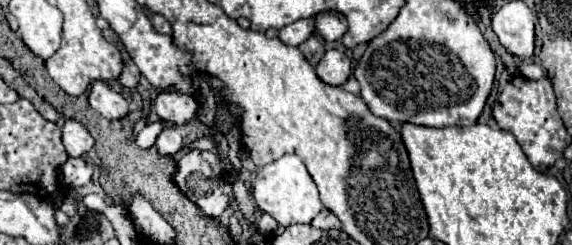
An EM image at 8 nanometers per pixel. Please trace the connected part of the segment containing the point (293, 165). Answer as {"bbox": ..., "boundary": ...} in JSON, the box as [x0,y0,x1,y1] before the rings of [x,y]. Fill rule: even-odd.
{"bbox":[252,154,324,228],"boundary":[[[286,154],[256,174],[252,180],[252,198],[256,200],[258,208],[270,214],[282,228],[292,224],[310,224],[314,216],[324,210],[316,184],[296,154]]]}

